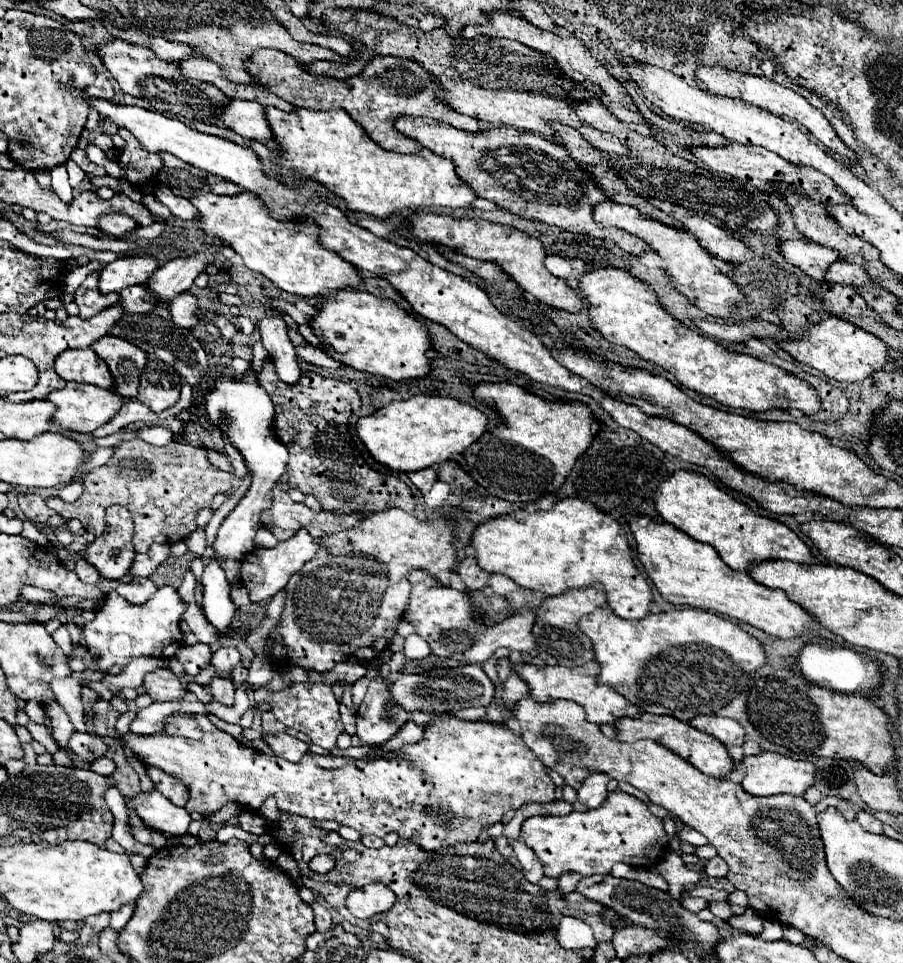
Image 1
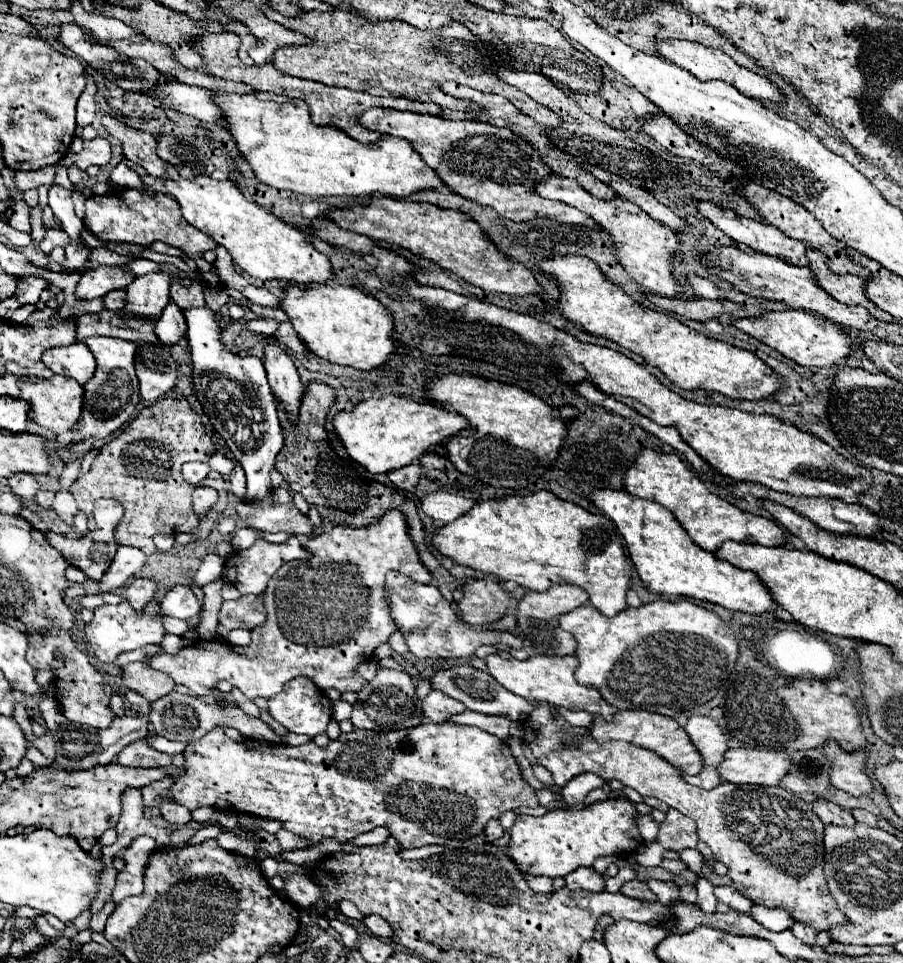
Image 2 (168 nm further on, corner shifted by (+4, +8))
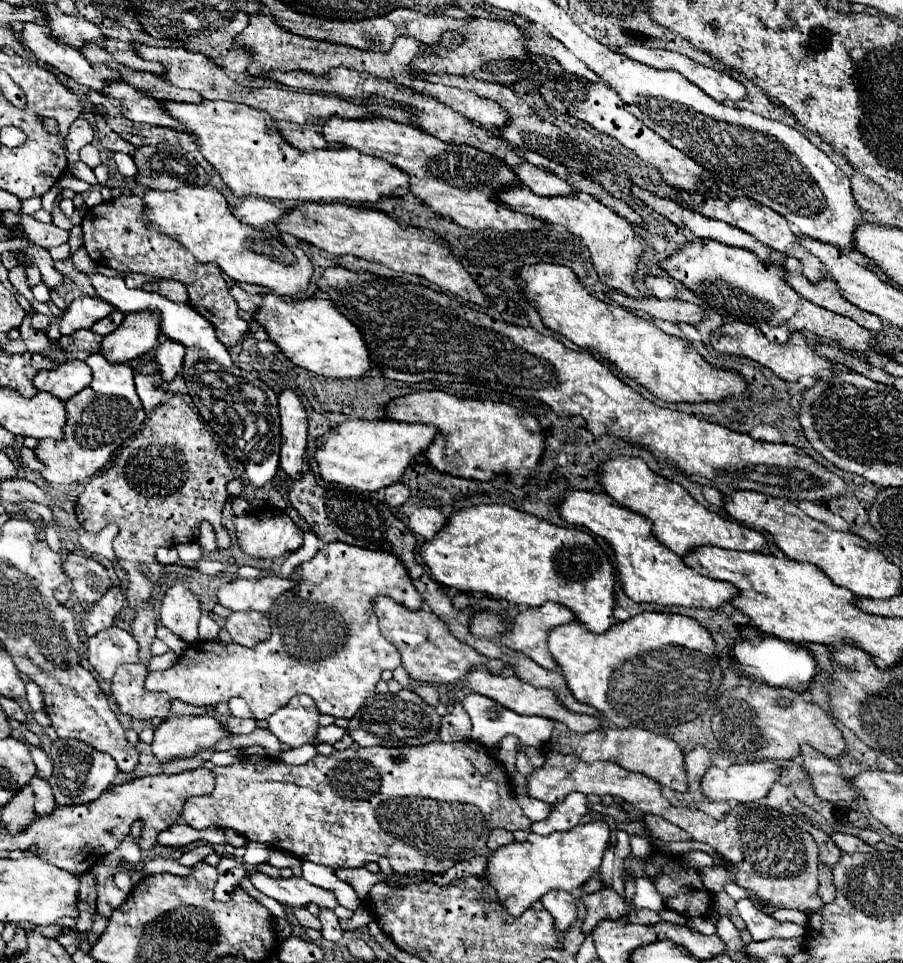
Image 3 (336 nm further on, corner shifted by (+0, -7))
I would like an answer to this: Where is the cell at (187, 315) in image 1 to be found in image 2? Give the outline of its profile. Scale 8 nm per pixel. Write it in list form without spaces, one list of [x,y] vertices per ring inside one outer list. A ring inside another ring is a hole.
[[[170,301],[160,315],[160,321],[156,323],[158,339],[166,345],[174,345],[186,333],[186,329],[188,327],[184,325],[184,311],[174,301]]]

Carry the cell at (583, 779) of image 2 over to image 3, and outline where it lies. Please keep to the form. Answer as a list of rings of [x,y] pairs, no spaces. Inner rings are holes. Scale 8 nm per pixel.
[[[568,794],[566,800],[562,804],[556,804],[550,812],[550,816],[546,820],[534,822],[532,824],[532,832],[540,834],[540,836],[548,836],[552,832],[560,832],[560,830],[570,830],[574,828],[580,818],[588,812],[586,808],[586,796],[584,794]]]

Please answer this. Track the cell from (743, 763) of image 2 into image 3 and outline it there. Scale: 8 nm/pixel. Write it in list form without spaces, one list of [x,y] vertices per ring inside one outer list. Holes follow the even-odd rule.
[[[774,762],[734,764],[726,770],[710,766],[702,776],[702,792],[708,800],[754,802],[768,796],[770,786],[778,780],[780,766]]]

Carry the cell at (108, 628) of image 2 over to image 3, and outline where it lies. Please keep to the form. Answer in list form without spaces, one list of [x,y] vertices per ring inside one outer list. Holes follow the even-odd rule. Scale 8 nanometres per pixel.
[[[112,626],[88,640],[88,662],[102,680],[110,680],[120,664],[136,664],[138,644],[130,632]]]

